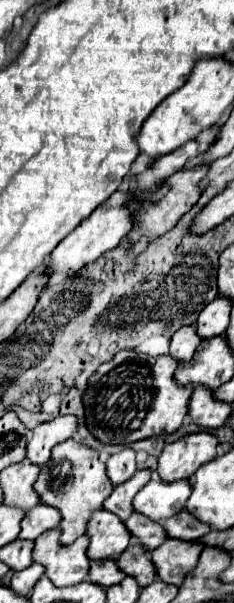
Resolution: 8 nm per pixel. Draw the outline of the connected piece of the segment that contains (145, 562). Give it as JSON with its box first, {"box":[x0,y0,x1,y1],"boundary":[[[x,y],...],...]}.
{"box":[118,544,156,586],"boundary":[[[130,544],[118,558],[118,566],[138,578],[140,586],[148,586],[156,580],[156,566],[152,566],[152,550],[144,550],[144,546]]]}

